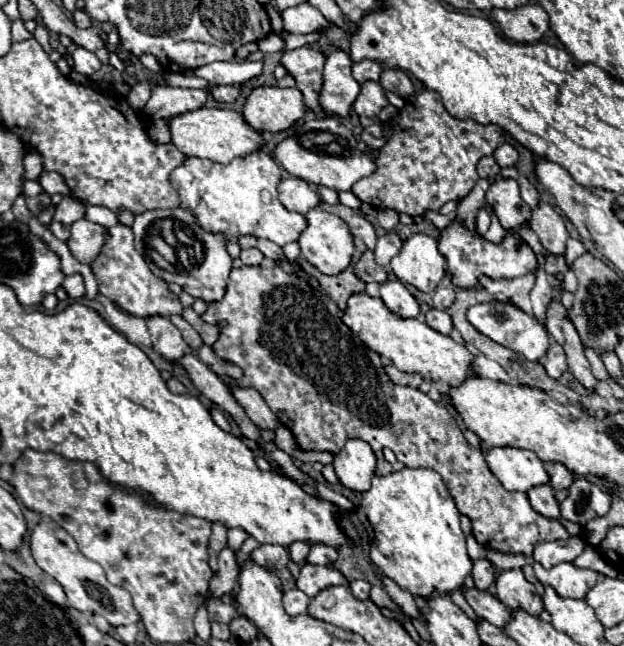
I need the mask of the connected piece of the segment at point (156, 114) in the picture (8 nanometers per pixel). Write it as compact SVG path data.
M154 87L144 113L154 119L174 119L184 111L194 111L206 105L204 89L180 89L180 87Z

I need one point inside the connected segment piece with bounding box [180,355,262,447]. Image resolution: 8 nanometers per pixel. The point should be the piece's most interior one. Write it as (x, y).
(207, 382)

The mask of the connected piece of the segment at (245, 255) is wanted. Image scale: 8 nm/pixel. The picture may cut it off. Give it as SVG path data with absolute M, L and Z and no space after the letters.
M242 249L240 259L242 259L244 265L262 265L264 255L258 249Z

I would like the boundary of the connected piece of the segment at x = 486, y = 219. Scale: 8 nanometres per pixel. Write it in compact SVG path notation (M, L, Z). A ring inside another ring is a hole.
M485 208L480 209L478 212L477 223L476 223L476 234L479 237L483 237L485 232L488 231L491 224L491 218Z

